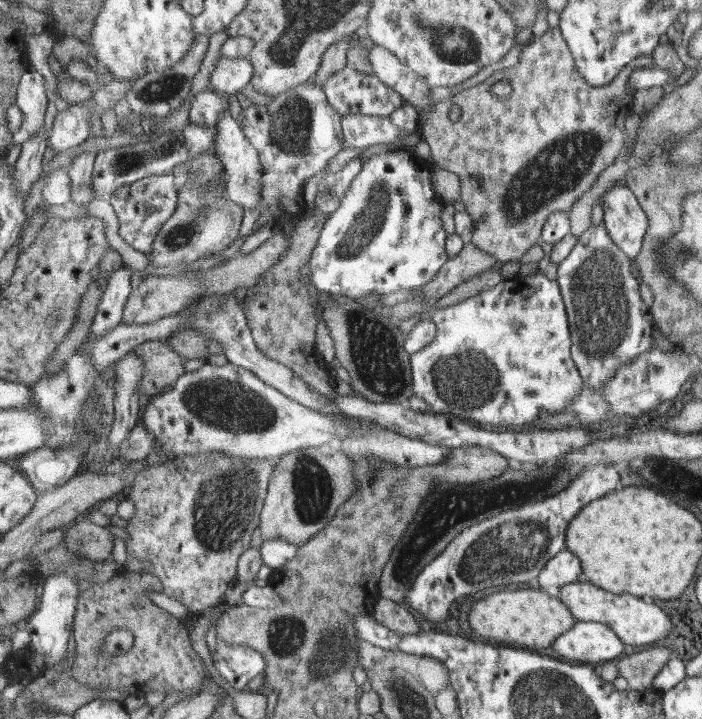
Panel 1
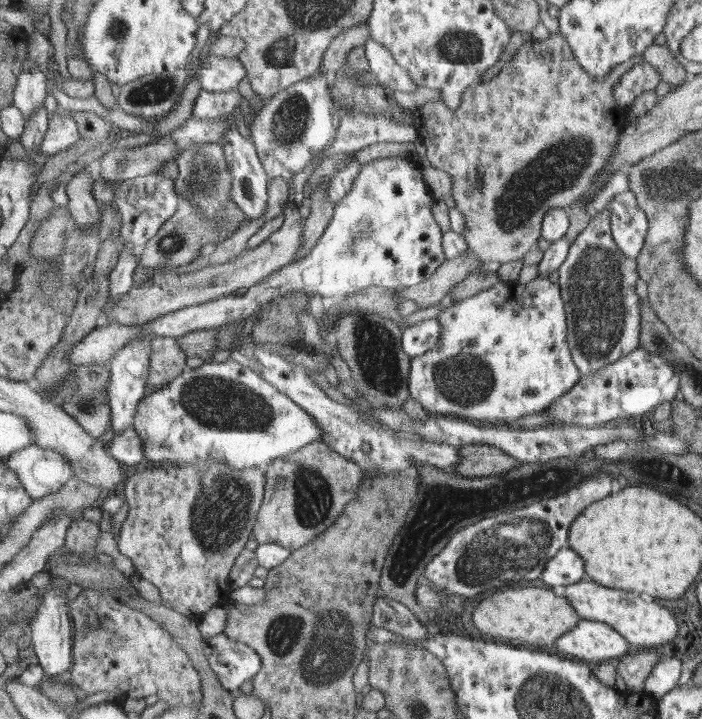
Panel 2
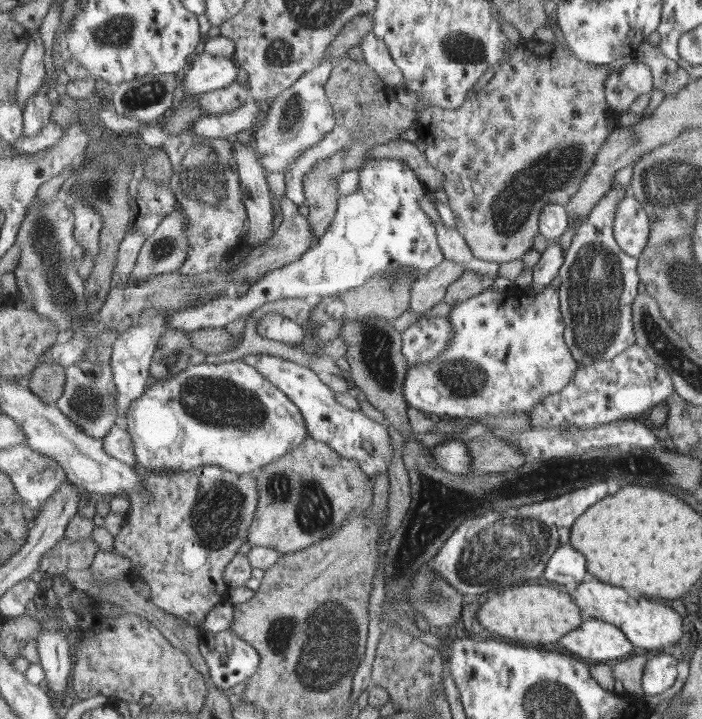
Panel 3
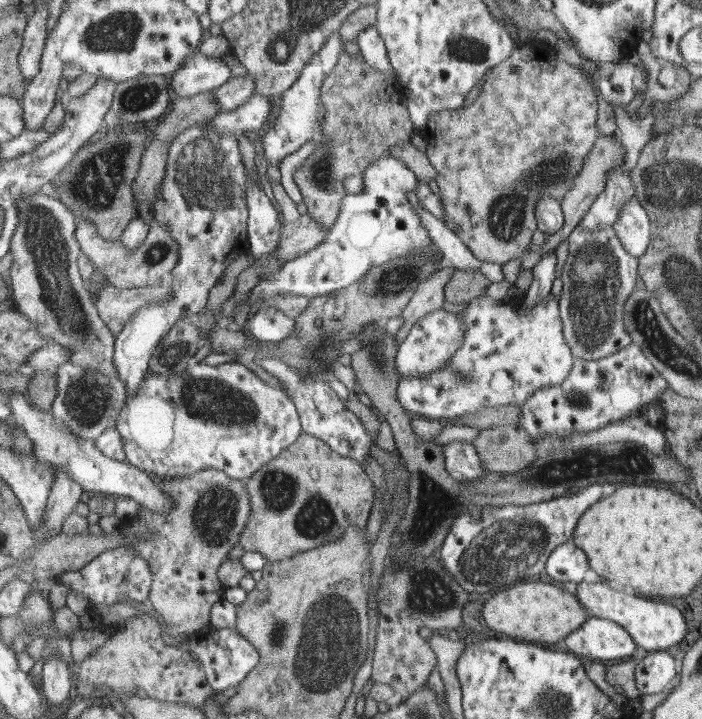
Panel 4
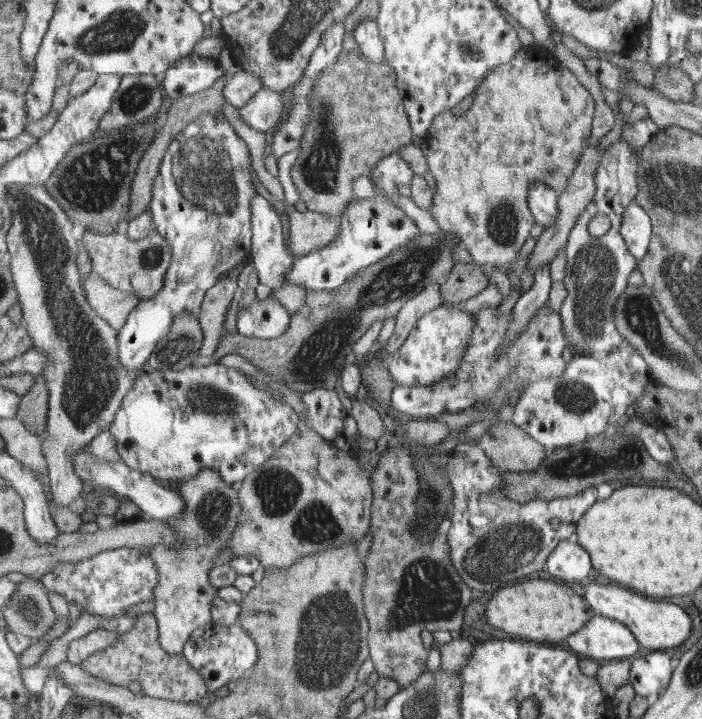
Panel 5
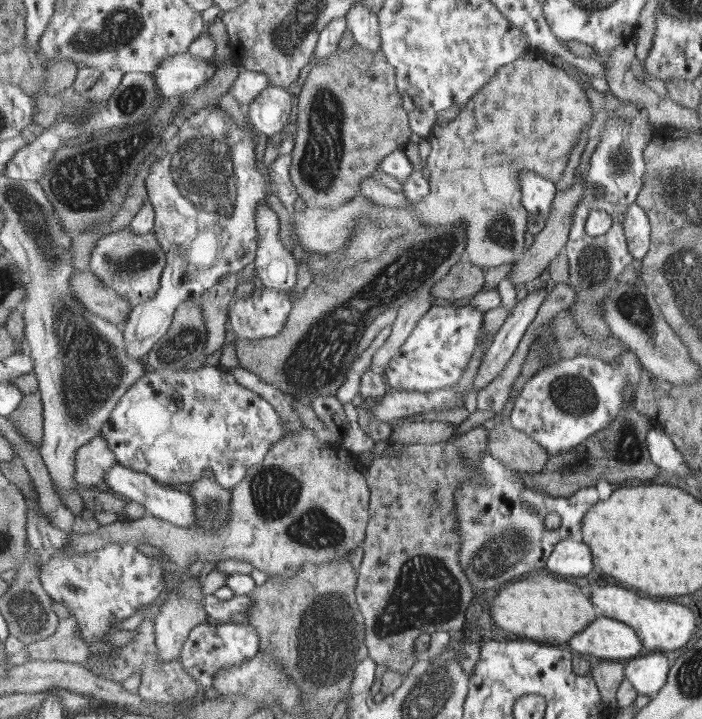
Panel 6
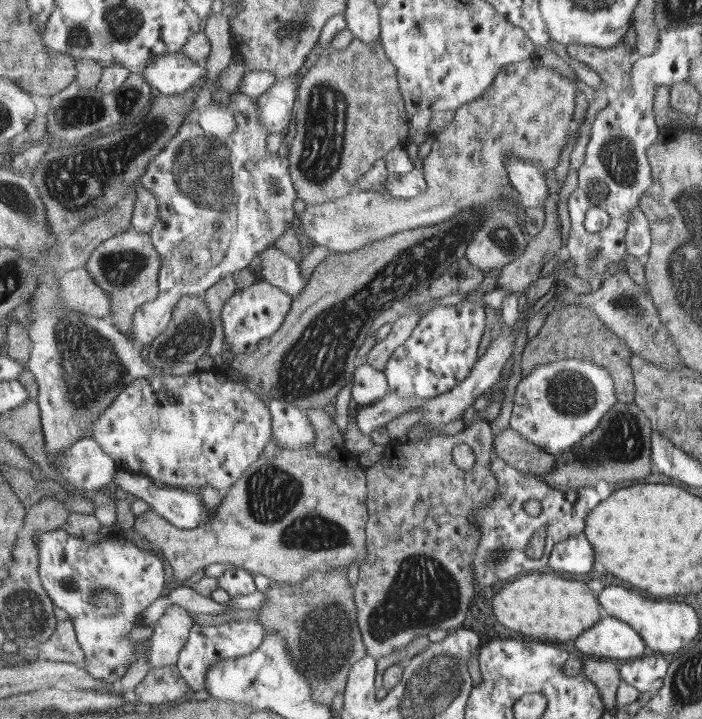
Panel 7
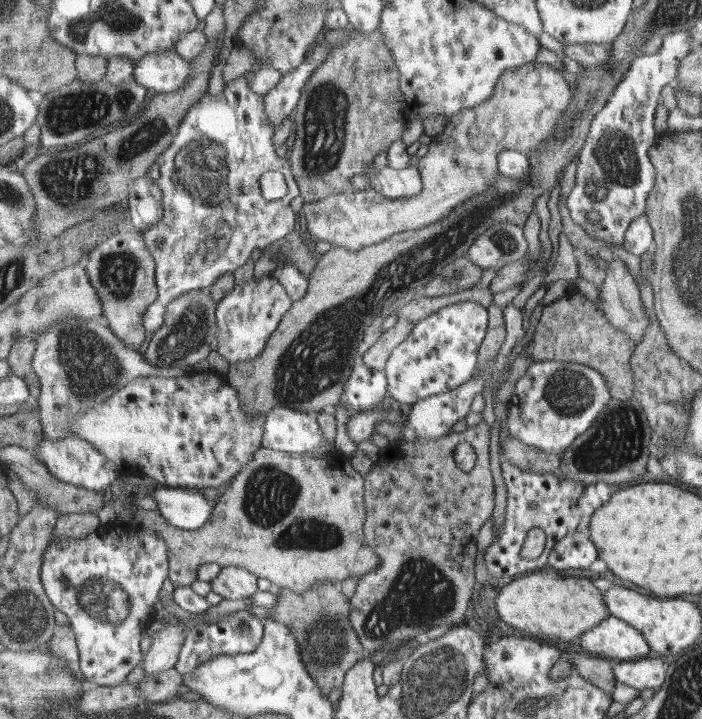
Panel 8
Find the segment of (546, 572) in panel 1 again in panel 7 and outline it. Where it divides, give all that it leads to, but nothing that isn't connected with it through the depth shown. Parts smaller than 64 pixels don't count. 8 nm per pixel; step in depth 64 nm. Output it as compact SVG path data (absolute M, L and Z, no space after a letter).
M583 532L555 545L548 570L586 577L593 570L595 561L595 547Z

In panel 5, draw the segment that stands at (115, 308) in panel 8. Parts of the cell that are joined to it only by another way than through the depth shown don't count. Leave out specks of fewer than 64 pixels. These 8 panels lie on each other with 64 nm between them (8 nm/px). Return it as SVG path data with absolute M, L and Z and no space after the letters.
M153 226L151 232L145 238L131 239L129 233L102 233L98 234L90 230L78 231L80 241L85 243L90 254L92 273L103 277L116 289L135 292L143 301L153 298L158 291L164 288L165 276L171 261L173 261L173 246L167 242L167 238Z

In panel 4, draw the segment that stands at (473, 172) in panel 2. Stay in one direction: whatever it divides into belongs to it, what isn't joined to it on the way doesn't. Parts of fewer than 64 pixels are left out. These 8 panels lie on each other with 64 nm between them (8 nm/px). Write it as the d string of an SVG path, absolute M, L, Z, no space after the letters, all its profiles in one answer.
M546 43L541 46L529 44L525 48L519 48L521 52L513 53L505 62L494 66L487 74L482 90L477 97L477 100L466 107L453 110L441 110L431 114L431 118L427 122L424 130L421 130L420 136L427 142L427 154L431 164L438 170L437 184L440 190L440 197L445 206L445 223L446 226L454 230L461 236L461 240L471 248L473 254L484 262L494 262L501 266L508 262L519 259L523 253L531 249L531 240L533 234L538 229L537 219L537 201L541 195L551 195L560 201L563 200L565 194L571 191L577 175L582 172L583 165L587 161L587 155L591 153L591 149L595 147L595 143L601 138L597 128L597 96L595 87L592 82L585 78L585 74L591 74L594 81L599 84L599 64L595 61L586 61L582 69L577 69L575 66L568 64L564 60L557 58L557 51L553 46Z

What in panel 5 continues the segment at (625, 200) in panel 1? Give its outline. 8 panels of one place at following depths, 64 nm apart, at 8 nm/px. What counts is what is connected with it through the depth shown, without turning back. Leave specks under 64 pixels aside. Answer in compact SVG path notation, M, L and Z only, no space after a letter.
M636 200L631 202L623 214L621 234L639 261L649 252L652 232L650 214Z

